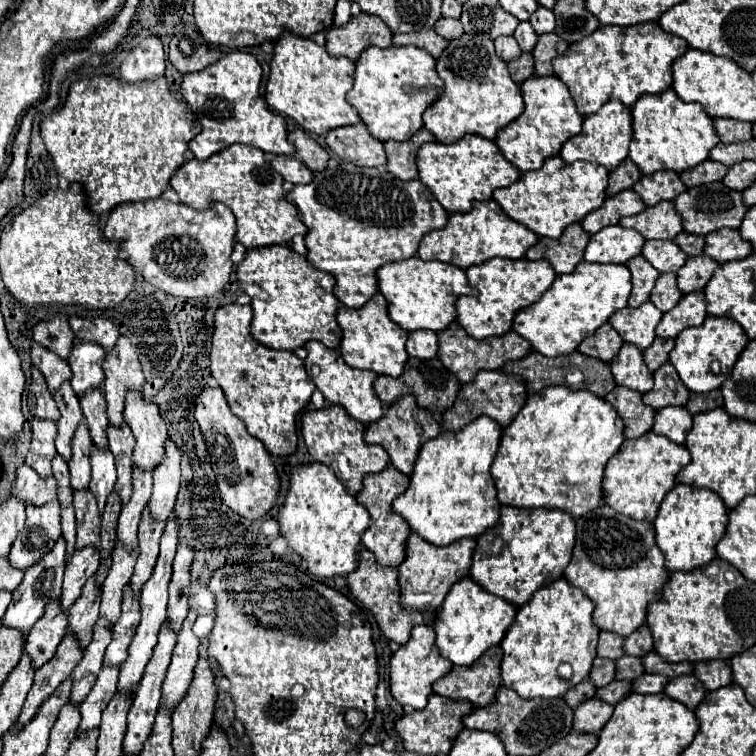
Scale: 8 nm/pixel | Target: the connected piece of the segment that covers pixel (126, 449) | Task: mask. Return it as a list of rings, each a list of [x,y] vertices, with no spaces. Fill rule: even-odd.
[[[109,425],[107,437],[109,437],[109,451],[115,455],[115,467],[117,467],[115,493],[121,497],[121,503],[125,505],[127,499],[131,497],[131,471],[133,471],[135,439],[133,439],[129,427],[117,429],[113,425]]]

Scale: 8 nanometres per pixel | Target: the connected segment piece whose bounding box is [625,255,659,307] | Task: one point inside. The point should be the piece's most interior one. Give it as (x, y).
(643, 276)

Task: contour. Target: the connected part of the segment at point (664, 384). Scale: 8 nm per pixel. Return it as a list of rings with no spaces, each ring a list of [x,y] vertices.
[[[665,363],[655,373],[655,387],[647,393],[643,393],[643,403],[647,403],[653,409],[663,409],[669,405],[685,405],[689,399],[687,387],[683,387],[675,367],[671,363]]]

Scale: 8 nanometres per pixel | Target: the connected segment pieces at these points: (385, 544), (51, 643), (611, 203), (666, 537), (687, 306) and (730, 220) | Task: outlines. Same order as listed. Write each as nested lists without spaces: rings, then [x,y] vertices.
[[[389,465],[389,467],[385,467],[385,471],[365,475],[363,489],[357,493],[357,501],[369,511],[369,515],[373,519],[373,525],[361,535],[361,545],[375,555],[379,565],[399,567],[403,561],[403,545],[405,545],[405,539],[411,533],[411,529],[407,527],[403,517],[399,517],[397,513],[391,511],[391,503],[407,489],[407,485],[409,485],[409,477]]]
[[[51,601],[45,607],[43,617],[29,631],[23,651],[31,657],[31,667],[39,669],[55,655],[57,645],[67,633],[67,613],[59,609],[59,601]]]
[[[627,189],[619,195],[613,195],[613,197],[607,197],[603,201],[603,207],[591,211],[585,215],[585,219],[581,221],[581,227],[587,231],[587,233],[597,233],[599,229],[603,227],[609,227],[609,225],[617,225],[621,217],[629,217],[629,215],[637,215],[645,209],[645,203],[639,201],[639,195],[635,195],[635,191]]]
[[[679,483],[663,499],[653,525],[655,543],[665,555],[667,569],[671,573],[693,571],[695,567],[707,565],[715,557],[715,545],[723,537],[727,525],[727,507],[713,491]]]
[[[687,293],[681,297],[681,301],[667,313],[663,313],[655,333],[657,337],[677,337],[679,331],[691,327],[691,325],[701,325],[707,317],[707,307],[705,307],[705,295],[699,293]]]
[[[721,181],[697,187],[695,199],[683,207],[685,209],[677,209],[683,229],[697,235],[707,235],[721,227],[739,229],[743,215],[747,213],[741,193],[727,189]]]

